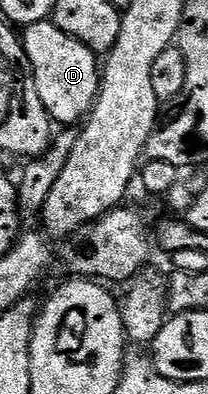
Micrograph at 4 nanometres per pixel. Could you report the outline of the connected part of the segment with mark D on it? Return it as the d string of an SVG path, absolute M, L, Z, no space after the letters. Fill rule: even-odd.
M48 20L27 25L22 32L24 54L32 68L32 77L42 98L42 106L57 125L76 124L87 117L100 92L102 64L97 53L91 52L82 42L70 38L58 26Z

